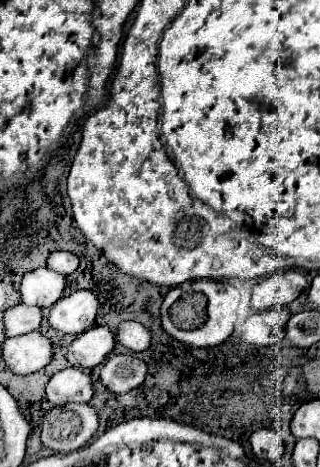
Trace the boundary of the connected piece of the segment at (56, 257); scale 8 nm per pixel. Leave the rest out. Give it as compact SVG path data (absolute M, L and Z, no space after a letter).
M54 251L50 253L48 257L48 267L56 273L62 273L62 275L70 275L76 271L78 267L78 257L74 253L68 253L68 251Z

